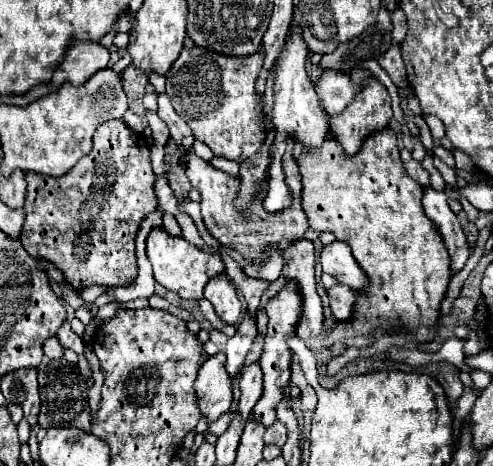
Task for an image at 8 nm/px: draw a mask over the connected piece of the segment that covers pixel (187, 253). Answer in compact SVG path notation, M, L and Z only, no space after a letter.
M155 229L147 237L147 257L153 265L153 275L159 285L167 291L177 293L181 299L195 299L203 297L205 285L215 279L217 275L225 273L225 265L219 255L207 255L183 237L169 237L163 229Z

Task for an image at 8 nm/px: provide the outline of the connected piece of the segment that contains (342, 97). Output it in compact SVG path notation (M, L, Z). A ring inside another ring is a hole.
M325 71L315 89L325 111L329 115L337 115L355 99L357 91L361 91L361 85L355 83L347 73Z

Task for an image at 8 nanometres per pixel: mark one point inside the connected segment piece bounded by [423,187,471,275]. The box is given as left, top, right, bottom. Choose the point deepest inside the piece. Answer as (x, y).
(435, 204)

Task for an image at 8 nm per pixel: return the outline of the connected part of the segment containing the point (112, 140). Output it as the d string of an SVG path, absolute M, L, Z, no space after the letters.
M113 119L99 125L93 137L93 149L85 155L69 173L59 179L27 173L27 199L25 199L25 225L21 243L35 259L51 261L67 279L67 283L79 291L89 285L103 287L127 287L137 277L135 265L135 235L141 221L157 209L157 197L153 191L155 175L149 161L149 145L143 135L133 135L125 123Z

